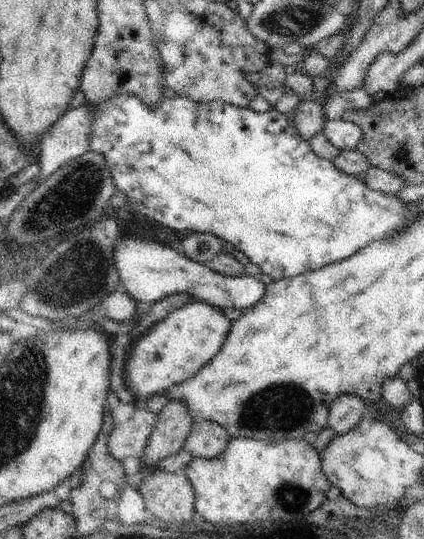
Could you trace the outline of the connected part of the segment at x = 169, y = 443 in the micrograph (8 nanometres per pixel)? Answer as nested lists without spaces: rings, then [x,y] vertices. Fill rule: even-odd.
[[[172,400],[158,414],[142,459],[142,471],[157,469],[157,463],[179,452],[193,426],[193,415],[182,400]]]

